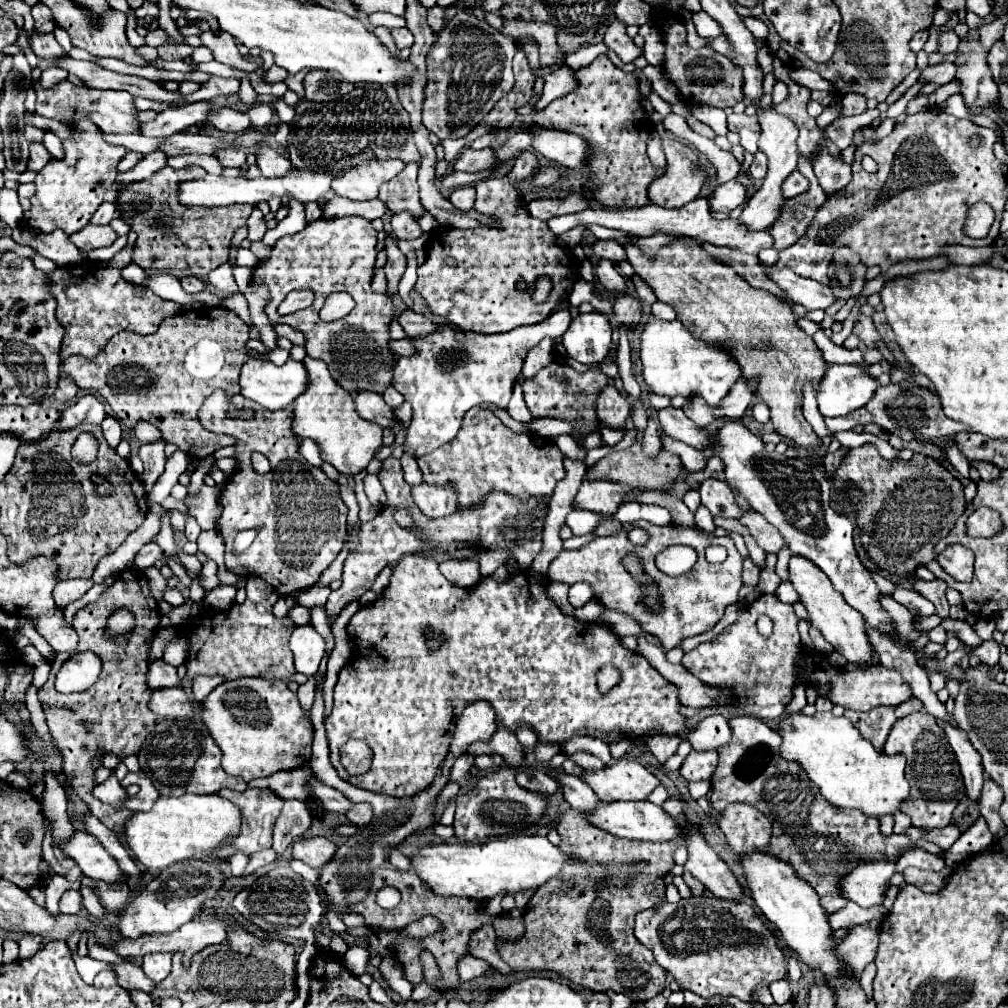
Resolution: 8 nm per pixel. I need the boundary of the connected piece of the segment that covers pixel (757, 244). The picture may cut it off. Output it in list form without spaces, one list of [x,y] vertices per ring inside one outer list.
[[[697,198],[693,202],[689,202],[687,206],[679,208],[679,210],[667,210],[655,204],[647,204],[643,208],[631,208],[631,210],[581,210],[577,214],[565,214],[565,216],[555,216],[551,220],[547,220],[547,226],[551,232],[555,234],[563,234],[579,224],[599,224],[605,228],[613,228],[613,230],[623,230],[623,232],[631,232],[637,236],[653,236],[657,232],[667,232],[667,234],[687,234],[699,242],[709,242],[715,246],[731,246],[733,250],[739,252],[751,252],[757,254],[763,248],[771,248],[773,246],[773,238],[769,232],[763,234],[747,234],[747,230],[739,230],[739,226],[735,226],[735,220],[727,218],[727,220],[715,220],[709,214],[709,206],[705,198]]]

